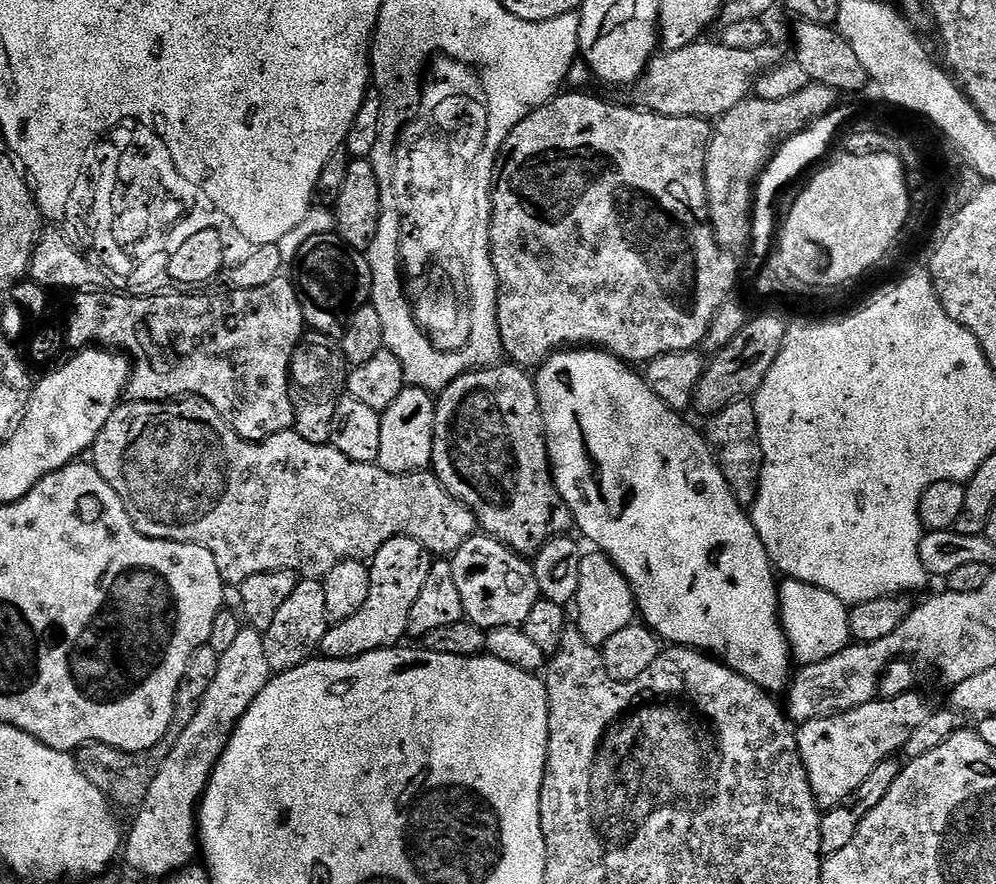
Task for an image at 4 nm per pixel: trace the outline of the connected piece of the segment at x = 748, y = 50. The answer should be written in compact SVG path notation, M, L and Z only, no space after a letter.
M697 42L682 46L682 50L664 50L653 55L634 84L635 103L658 116L719 118L749 99L757 76L770 71L782 60L772 42L761 42L755 46L704 43Z

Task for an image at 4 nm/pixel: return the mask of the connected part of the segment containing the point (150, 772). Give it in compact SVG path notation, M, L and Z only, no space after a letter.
M208 643L194 650L194 654L190 654L190 662L186 662L186 674L182 674L182 682L178 682L170 730L163 740L150 746L145 752L123 752L105 744L93 743L83 744L82 747L75 749L76 765L82 770L82 774L86 774L92 785L113 805L121 804L124 808L136 810L143 804L162 762L166 762L166 754L170 754L172 745L178 742L178 738L182 738L182 730L190 726L202 698L206 698L206 690L210 690L218 674L221 659L221 653L215 652Z

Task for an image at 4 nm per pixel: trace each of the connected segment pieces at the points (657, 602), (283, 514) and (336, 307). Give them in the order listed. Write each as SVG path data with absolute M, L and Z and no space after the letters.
M572 346L567 350L552 353L535 373L536 393L540 403L540 413L544 419L544 436L548 439L548 464L552 467L552 480L562 494L566 506L572 511L575 527L599 551L603 552L617 570L628 579L643 623L656 633L661 641L672 646L695 648L705 654L714 654L715 659L733 668L742 678L757 684L769 694L783 693L787 689L793 675L794 657L784 637L784 628L780 625L780 598L778 580L774 575L774 565L768 559L766 546L762 546L762 538L758 538L758 530L752 524L752 517L745 505L739 504L722 474L720 465L705 437L700 436L684 421L681 413L675 412L649 386L647 379L636 372L631 372L625 361L613 356L607 350L595 346Z
M176 398L171 402L124 402L114 411L106 426L98 434L90 449L91 463L102 474L102 478L122 498L126 510L130 514L132 524L144 536L155 540L173 540L183 544L197 544L210 554L214 554L214 562L218 562L220 576L225 585L239 586L246 578L254 578L254 574L273 572L274 570L290 570L304 578L323 578L334 566L344 560L363 560L376 555L376 551L390 538L409 536L417 540L423 548L440 558L451 557L453 552L462 546L471 536L477 535L478 525L476 515L471 508L466 507L458 498L454 498L442 486L442 482L431 471L411 472L410 474L390 474L382 470L380 465L363 464L346 458L333 448L331 443L311 444L306 442L295 430L279 432L262 441L243 440L236 431L226 423L222 414L210 406L210 402L199 398Z
M332 230L310 237L301 246L296 256L294 283L300 296L305 325L313 332L333 338L343 336L354 310L369 303L372 295L372 274L364 252L352 248Z

